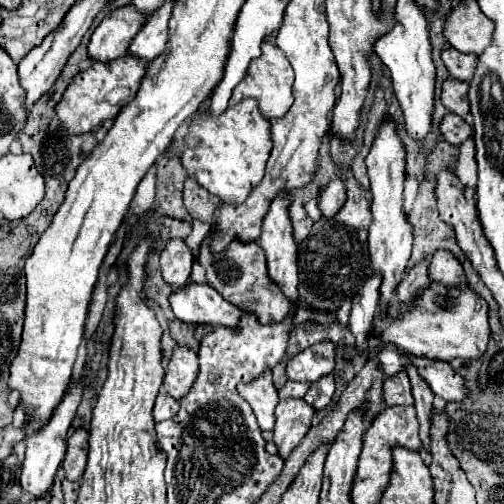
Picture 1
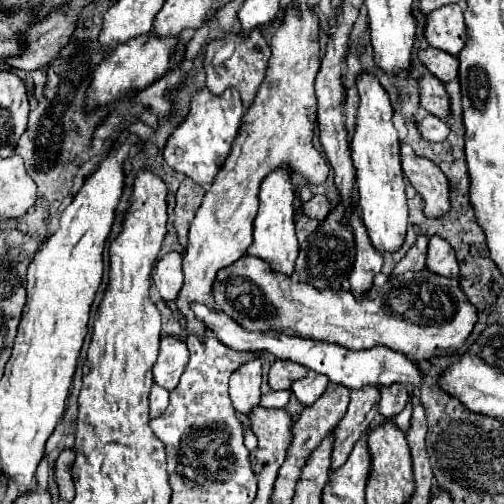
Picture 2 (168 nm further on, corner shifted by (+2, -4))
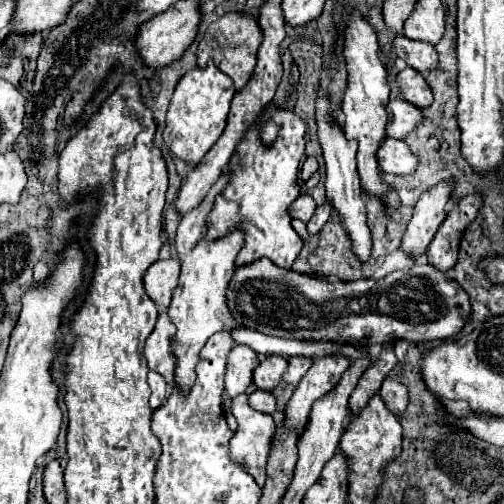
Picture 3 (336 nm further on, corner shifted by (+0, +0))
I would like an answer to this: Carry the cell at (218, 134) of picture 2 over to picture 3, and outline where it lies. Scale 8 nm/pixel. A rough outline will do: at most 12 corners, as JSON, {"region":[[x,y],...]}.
{"region":[[212,60],[186,72],[164,142],[198,166],[224,132],[236,90]]}

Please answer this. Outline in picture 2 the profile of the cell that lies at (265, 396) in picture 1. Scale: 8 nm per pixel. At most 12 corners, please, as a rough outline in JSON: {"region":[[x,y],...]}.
{"region":[[260,360],[230,376],[230,400],[238,412],[258,406]]}

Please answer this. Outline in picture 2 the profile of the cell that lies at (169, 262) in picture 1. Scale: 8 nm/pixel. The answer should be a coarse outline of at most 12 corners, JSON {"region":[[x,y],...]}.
{"region":[[164,254],[152,272],[152,286],[164,302],[184,282],[182,254]]}

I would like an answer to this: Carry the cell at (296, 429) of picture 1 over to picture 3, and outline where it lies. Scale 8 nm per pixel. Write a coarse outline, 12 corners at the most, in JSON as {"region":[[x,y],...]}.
{"region":[[232,400],[230,454],[264,486],[276,422]]}

